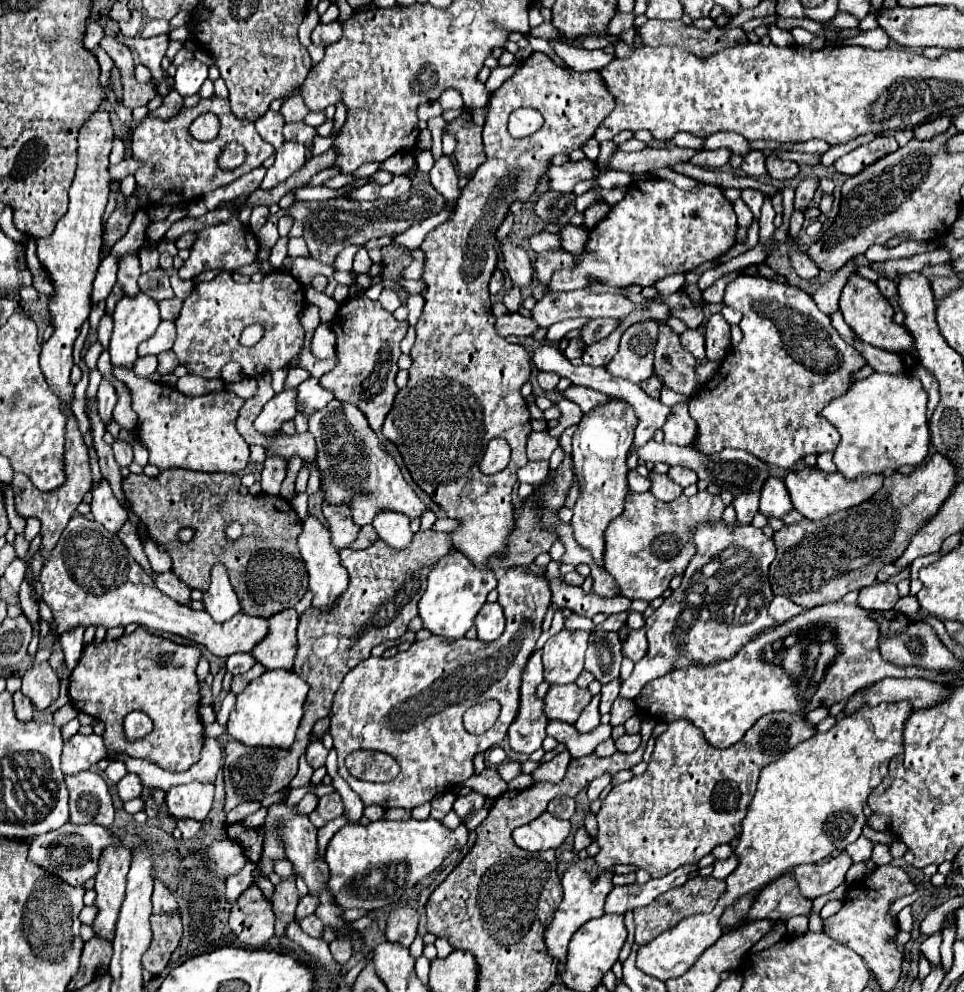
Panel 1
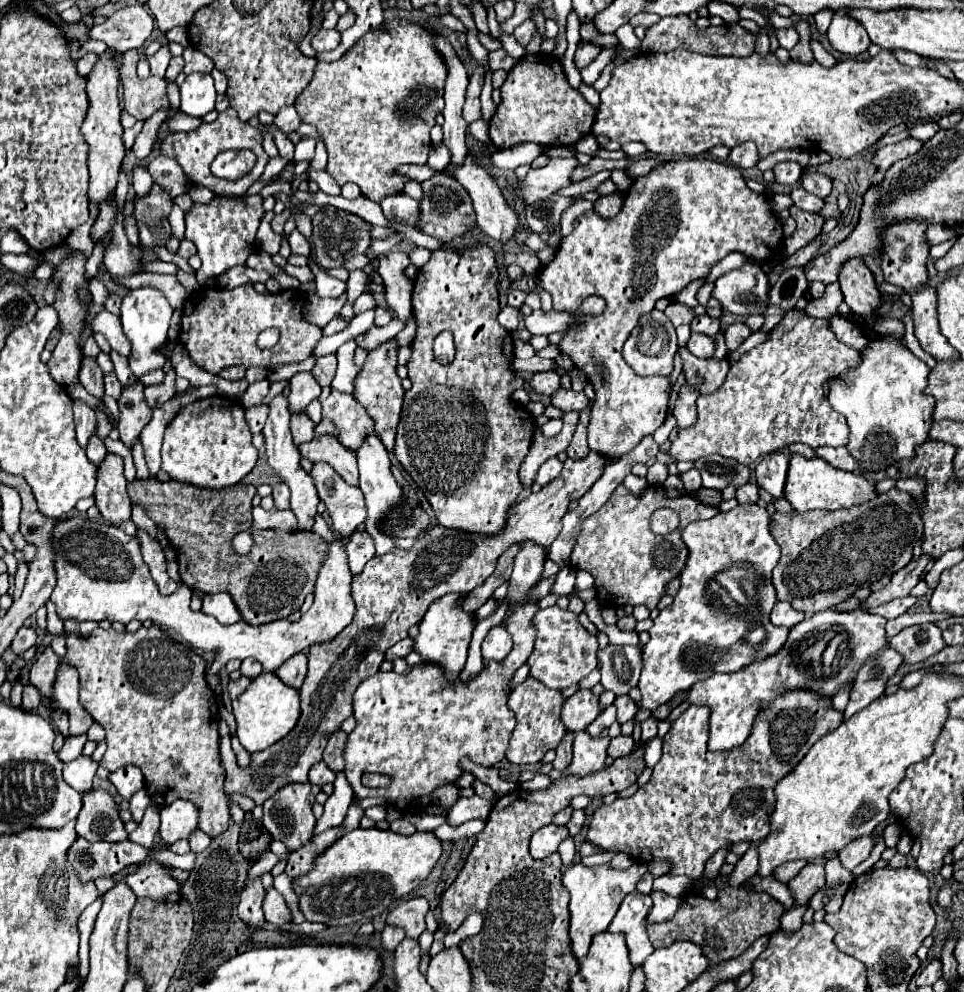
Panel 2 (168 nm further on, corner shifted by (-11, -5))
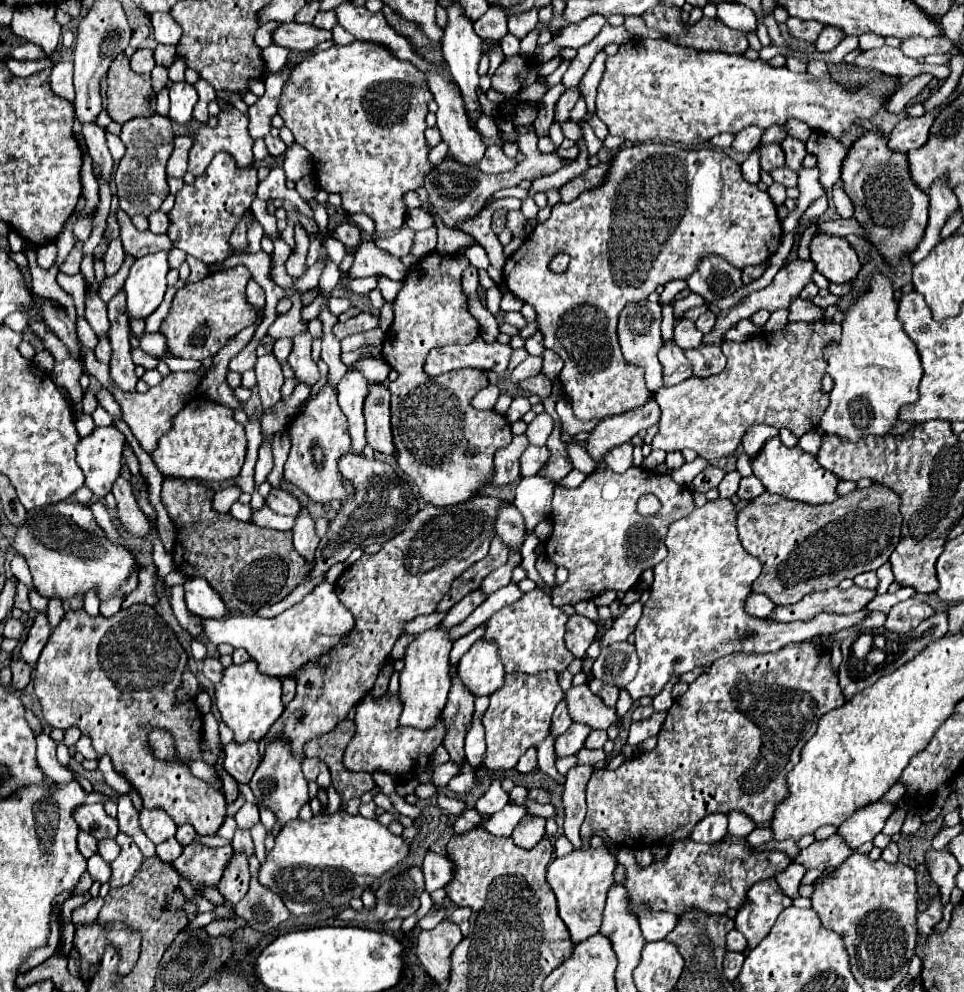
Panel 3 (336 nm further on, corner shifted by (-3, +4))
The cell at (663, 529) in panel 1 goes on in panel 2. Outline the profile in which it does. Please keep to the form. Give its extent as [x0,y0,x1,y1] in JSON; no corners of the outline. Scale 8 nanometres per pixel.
[569,485,717,611]

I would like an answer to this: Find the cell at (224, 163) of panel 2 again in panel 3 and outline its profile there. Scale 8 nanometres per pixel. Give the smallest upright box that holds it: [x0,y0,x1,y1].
[169,152,257,264]

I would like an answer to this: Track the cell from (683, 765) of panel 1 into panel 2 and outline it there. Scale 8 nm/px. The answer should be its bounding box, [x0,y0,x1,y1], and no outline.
[585,689,843,879]

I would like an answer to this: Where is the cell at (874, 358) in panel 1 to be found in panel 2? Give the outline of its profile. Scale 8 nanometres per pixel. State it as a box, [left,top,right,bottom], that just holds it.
[827,315,867,351]

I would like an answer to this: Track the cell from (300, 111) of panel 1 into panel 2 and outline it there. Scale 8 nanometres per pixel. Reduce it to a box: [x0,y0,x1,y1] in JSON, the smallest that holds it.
[273,105,301,133]

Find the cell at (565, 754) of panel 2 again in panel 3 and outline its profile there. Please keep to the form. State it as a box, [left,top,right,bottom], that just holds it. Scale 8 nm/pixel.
[551,702,571,738]

